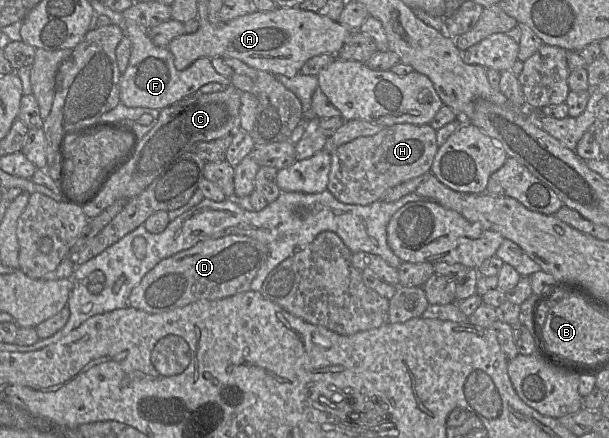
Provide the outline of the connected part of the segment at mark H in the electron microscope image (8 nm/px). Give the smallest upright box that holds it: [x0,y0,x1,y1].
[327,124,438,205]

